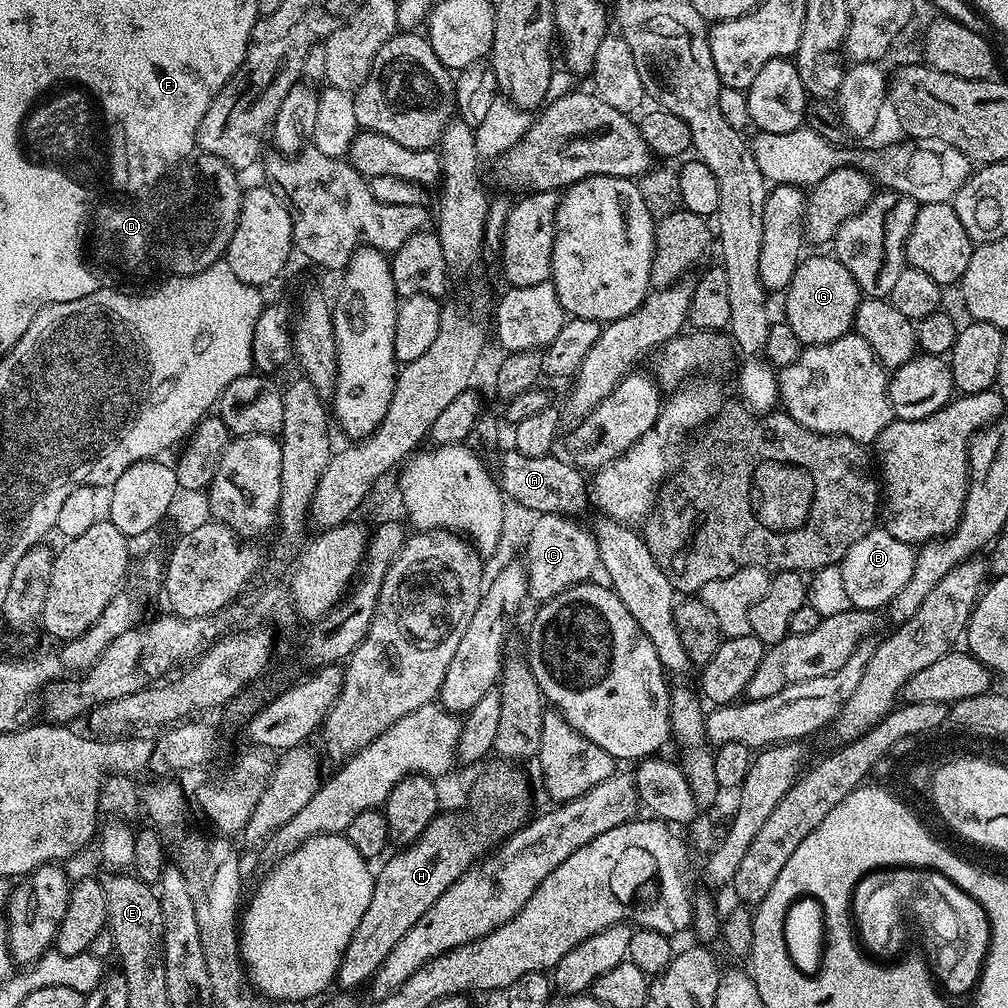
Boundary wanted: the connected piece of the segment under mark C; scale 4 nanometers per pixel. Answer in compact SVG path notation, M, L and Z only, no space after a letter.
M546 512L535 517L532 529L528 532L528 560L526 559L526 571L528 574L528 596L543 602L554 598L562 590L566 590L572 584L582 584L593 579L592 571L600 568L600 555L596 545L595 535L588 532L580 524L575 524L575 519L559 516L553 512Z

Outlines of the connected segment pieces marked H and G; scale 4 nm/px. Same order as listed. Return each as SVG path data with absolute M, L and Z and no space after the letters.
M512 762L495 763L473 782L465 812L441 811L414 843L393 851L393 856L383 861L380 872L378 868L370 906L366 906L366 914L362 914L362 922L358 922L358 930L354 930L354 938L350 938L350 946L346 946L340 963L338 984L344 987L341 989L354 990L358 984L367 985L406 930L410 930L456 880L465 876L469 868L528 823L532 792L520 769L523 767Z
M805 255L794 270L794 278L788 283L783 293L783 319L798 334L801 345L829 344L838 338L849 335L856 322L856 311L862 299L858 282L854 282L854 274L842 266L835 255Z

